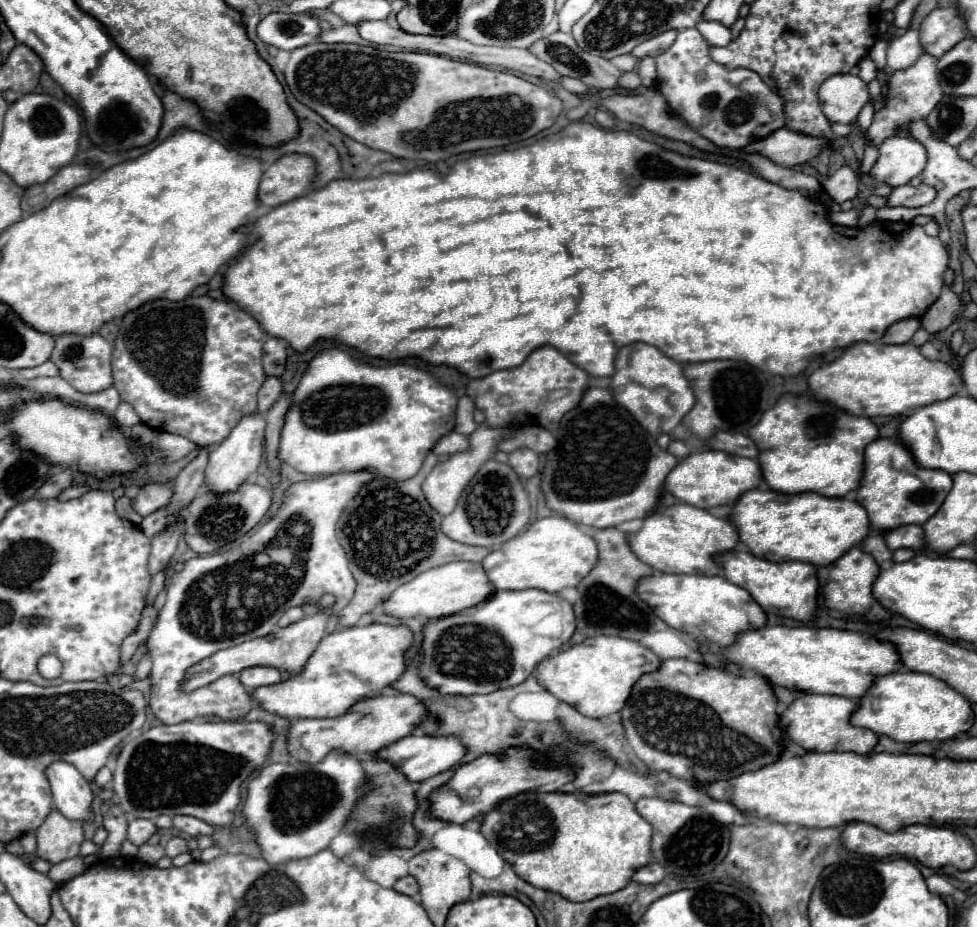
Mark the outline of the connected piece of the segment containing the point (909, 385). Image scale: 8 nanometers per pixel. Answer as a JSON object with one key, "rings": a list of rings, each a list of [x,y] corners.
{"rings":[[[857,342],[837,360],[817,368],[809,376],[809,392],[821,402],[833,402],[853,416],[897,416],[913,408],[947,400],[961,390],[961,378],[945,362],[931,362],[913,344],[887,346],[881,342]]]}

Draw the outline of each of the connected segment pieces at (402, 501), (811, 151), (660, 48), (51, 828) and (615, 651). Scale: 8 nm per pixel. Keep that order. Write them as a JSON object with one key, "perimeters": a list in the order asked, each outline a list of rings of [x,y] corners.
{"perimeters":[[[[429,454],[419,474],[403,482],[377,476],[365,484],[343,510],[341,520],[337,522],[337,538],[347,552],[349,568],[357,580],[357,590],[353,600],[337,614],[339,624],[355,626],[361,616],[383,604],[401,584],[407,584],[429,568],[437,568],[455,560],[481,562],[491,552],[489,548],[459,544],[443,536],[439,528],[441,514],[427,504],[421,492],[421,482],[435,464],[437,456]]],[[[779,128],[767,138],[745,146],[741,152],[769,156],[769,160],[773,160],[775,164],[793,168],[797,164],[805,164],[811,158],[815,158],[825,144],[827,142],[821,138],[811,138],[811,136],[791,132],[787,128]]],[[[669,30],[663,32],[655,38],[649,38],[645,42],[641,42],[631,54],[637,58],[645,58],[645,56],[659,56],[661,52],[665,52],[665,48],[669,48],[669,44],[673,44],[673,40],[677,38],[677,30]]],[[[53,810],[47,820],[37,828],[37,850],[35,854],[49,864],[59,864],[67,858],[79,856],[83,842],[83,824],[67,820]]],[[[593,636],[577,646],[571,646],[569,650],[551,654],[537,666],[533,676],[553,696],[571,704],[583,716],[603,718],[609,714],[617,714],[625,706],[633,684],[645,672],[653,672],[657,664],[661,664],[661,658],[637,640],[617,636]]]]}

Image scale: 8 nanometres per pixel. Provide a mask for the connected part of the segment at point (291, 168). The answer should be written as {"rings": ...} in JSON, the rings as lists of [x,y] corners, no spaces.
{"rings":[[[285,156],[265,168],[257,198],[265,208],[279,206],[305,194],[313,176],[315,164],[309,156]]]}

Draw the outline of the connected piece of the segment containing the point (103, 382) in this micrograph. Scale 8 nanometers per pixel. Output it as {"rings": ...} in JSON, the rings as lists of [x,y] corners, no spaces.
{"rings":[[[99,334],[93,336],[57,336],[55,338],[55,350],[51,354],[51,362],[59,368],[59,376],[67,380],[75,390],[79,392],[101,392],[113,384],[113,372],[111,372],[111,354],[113,344],[101,338]]]}

